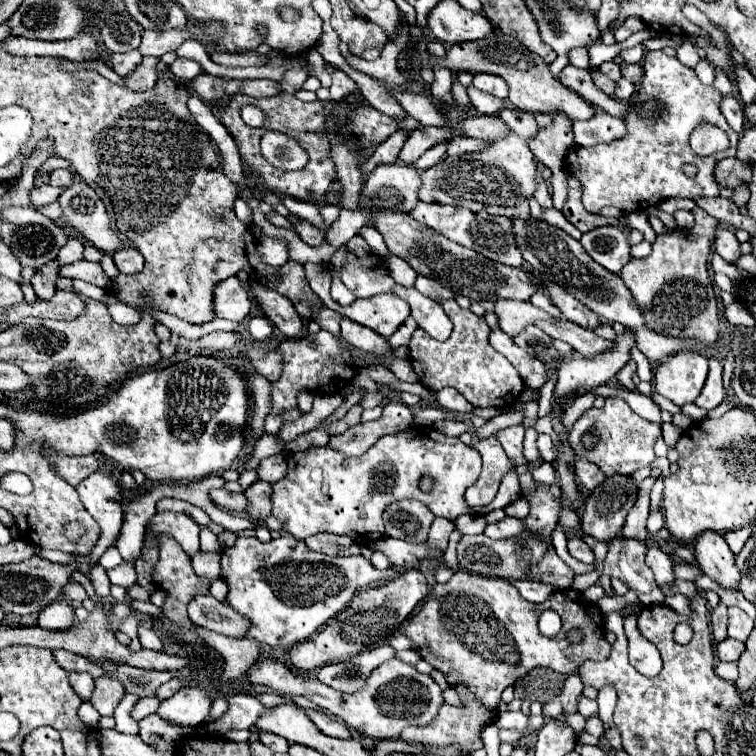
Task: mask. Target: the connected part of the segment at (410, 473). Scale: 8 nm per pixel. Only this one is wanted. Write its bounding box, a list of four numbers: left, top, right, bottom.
[273,426,519,544]

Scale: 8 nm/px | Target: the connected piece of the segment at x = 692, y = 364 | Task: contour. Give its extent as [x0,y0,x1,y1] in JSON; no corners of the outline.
[653,352,707,406]

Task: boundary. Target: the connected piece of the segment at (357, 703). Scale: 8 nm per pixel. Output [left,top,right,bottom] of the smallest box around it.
[247,658,443,740]

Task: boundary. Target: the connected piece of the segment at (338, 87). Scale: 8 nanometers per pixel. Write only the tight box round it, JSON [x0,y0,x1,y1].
[331,72,359,102]

